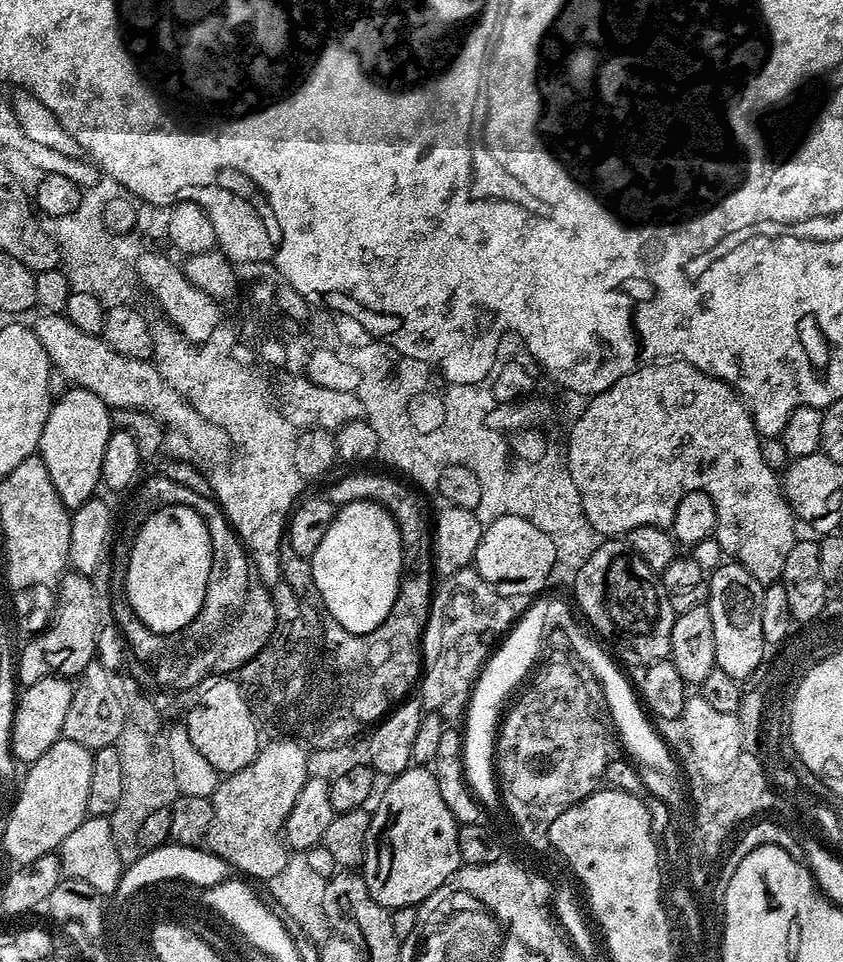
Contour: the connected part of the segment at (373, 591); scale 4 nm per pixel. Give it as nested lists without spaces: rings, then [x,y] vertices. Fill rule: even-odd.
[[[352,501],[336,509],[336,517],[330,522],[330,530],[318,542],[318,550],[310,558],[314,586],[322,594],[322,602],[346,630],[354,634],[366,634],[378,627],[390,614],[394,598],[400,589],[402,573],[406,568],[403,544],[400,541],[399,527],[387,509],[374,501]]]

